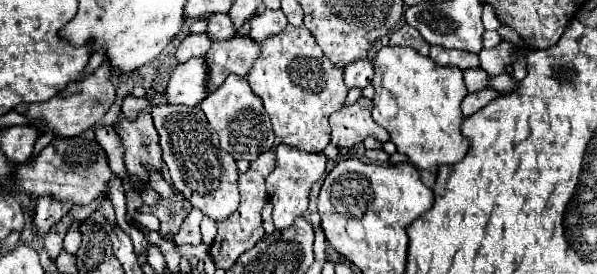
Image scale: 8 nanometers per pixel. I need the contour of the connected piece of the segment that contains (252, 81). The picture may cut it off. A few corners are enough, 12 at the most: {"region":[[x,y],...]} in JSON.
{"region":[[306,27],[264,39],[246,81],[276,145],[320,153],[344,71]]}

